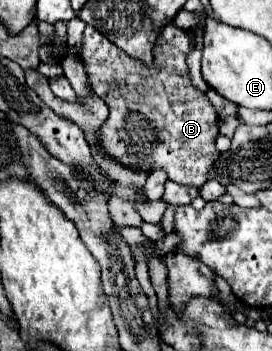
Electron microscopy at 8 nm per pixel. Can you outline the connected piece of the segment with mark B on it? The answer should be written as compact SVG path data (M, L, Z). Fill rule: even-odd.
M172 22L160 32L154 44L154 68L148 68L136 62L134 58L126 56L124 52L120 52L120 48L116 48L106 36L96 32L96 28L92 26L86 26L82 38L82 62L90 78L90 86L98 96L104 98L104 102L110 108L106 122L100 126L96 134L98 150L136 172L142 170L150 174L156 170L164 170L168 174L168 180L176 184L202 188L208 182L208 172L212 164L220 156L220 150L216 148L216 136L220 134L220 130L218 130L218 114L210 104L208 96L198 88L194 88L190 82L190 72L186 64L188 52L190 52L188 32L174 26ZM112 82L118 84L118 88L110 88Z

